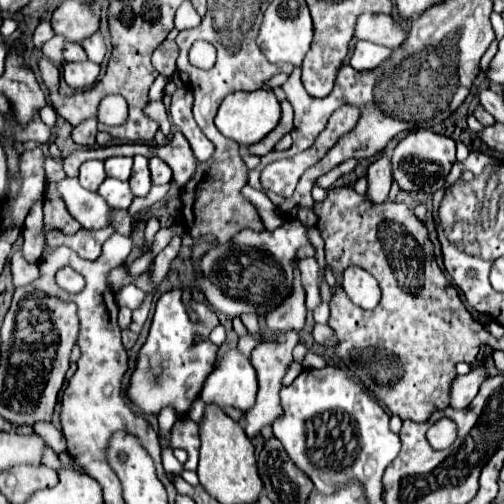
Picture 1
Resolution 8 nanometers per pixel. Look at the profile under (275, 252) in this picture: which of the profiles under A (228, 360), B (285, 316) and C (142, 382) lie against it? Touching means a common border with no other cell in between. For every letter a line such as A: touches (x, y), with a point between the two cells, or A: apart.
A: apart
B: touches (283, 299)
C: touches (214, 309)

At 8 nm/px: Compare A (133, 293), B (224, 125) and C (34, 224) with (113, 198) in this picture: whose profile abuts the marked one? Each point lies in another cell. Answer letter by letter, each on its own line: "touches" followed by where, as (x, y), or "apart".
A: apart
B: apart
C: apart

